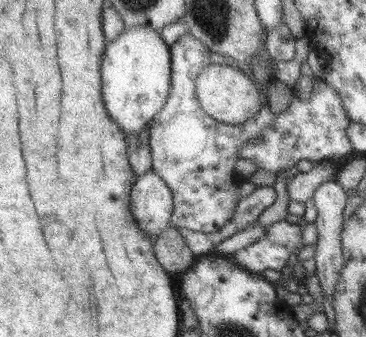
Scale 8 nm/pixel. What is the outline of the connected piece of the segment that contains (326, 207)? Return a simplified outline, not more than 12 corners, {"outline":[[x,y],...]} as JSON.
{"outline":[[335,180],[313,193],[316,275],[334,302],[345,266],[341,233],[348,194]]}

